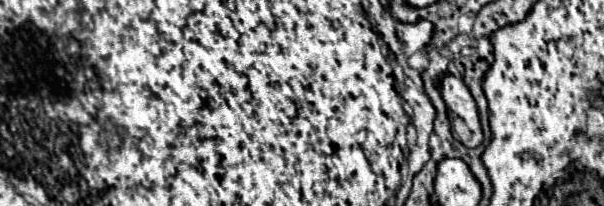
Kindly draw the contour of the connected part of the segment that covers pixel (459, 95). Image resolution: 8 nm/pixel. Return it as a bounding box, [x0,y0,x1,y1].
[441,75,483,147]

